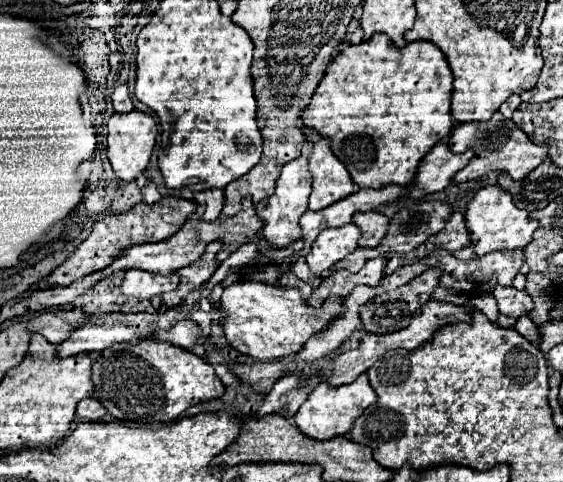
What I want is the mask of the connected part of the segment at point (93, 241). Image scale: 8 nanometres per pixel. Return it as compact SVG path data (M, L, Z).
M166 196L156 204L136 204L130 212L126 214L118 214L118 216L106 216L102 220L98 220L94 224L92 234L66 258L66 262L62 266L58 266L52 274L48 274L40 284L36 284L36 288L54 288L58 286L68 286L72 282L76 282L78 278L92 274L96 270L106 268L118 254L122 254L124 248L134 246L134 244L144 244L144 242L160 242L166 240L168 236L176 234L184 220L196 210L196 202L194 200L186 200L186 198L176 198L176 196Z

